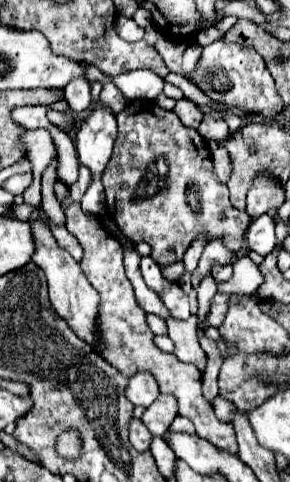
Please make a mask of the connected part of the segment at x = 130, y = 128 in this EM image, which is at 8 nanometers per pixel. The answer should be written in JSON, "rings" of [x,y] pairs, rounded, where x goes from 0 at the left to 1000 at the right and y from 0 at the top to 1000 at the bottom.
{"rings":[[[531,210],[441,222],[462,226],[400,239],[407,288],[352,363],[366,429],[407,475],[455,500],[503,500],[545,550],[628,541],[648,508],[690,483],[717,483],[731,496],[766,488],[800,525],[828,521],[862,446],[807,434],[786,417],[786,388],[745,376],[710,288],[628,259],[600,230],[566,230]]]}

